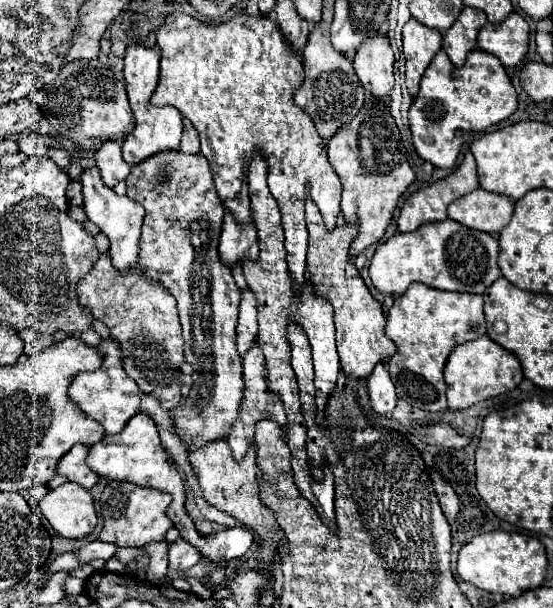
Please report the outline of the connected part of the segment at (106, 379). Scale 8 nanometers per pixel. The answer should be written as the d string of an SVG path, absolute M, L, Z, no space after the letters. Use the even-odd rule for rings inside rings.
M103 339L99 343L99 351L103 355L103 365L97 371L89 373L79 373L71 387L69 387L69 397L77 401L81 411L85 411L91 419L99 421L105 429L105 433L121 433L127 421L139 411L139 387L137 383L125 373L123 369L123 357L121 357L121 347L115 339Z

